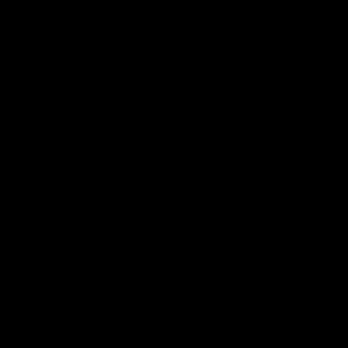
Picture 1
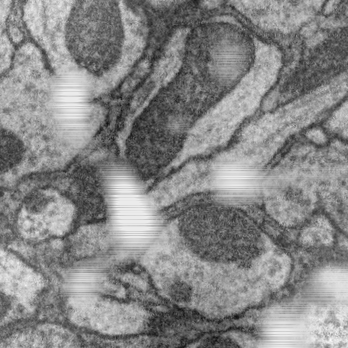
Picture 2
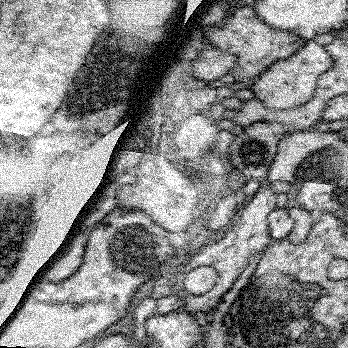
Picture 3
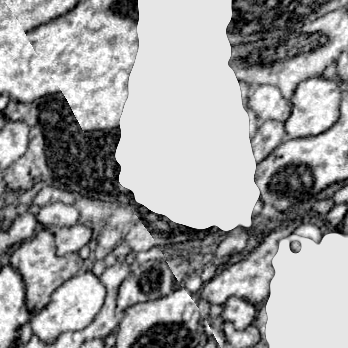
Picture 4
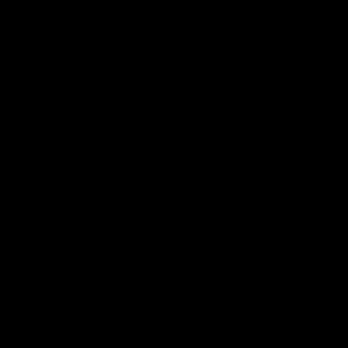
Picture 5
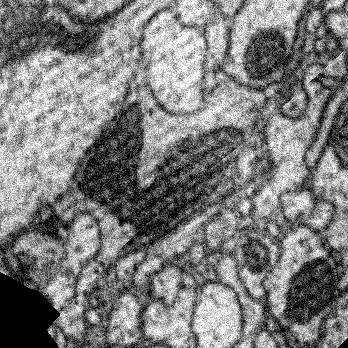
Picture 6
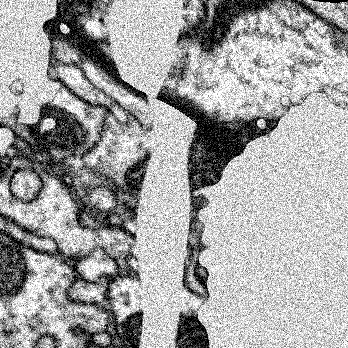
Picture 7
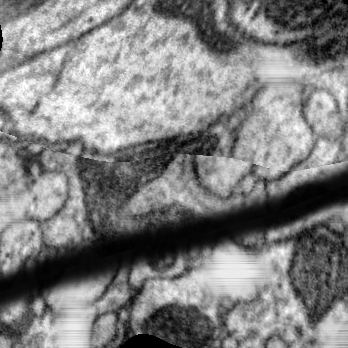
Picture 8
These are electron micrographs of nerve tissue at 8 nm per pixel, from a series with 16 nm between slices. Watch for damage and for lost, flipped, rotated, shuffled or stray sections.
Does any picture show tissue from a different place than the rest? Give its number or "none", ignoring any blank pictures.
2

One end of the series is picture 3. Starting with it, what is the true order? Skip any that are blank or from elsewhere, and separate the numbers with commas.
3, 4, 8, 6, 7

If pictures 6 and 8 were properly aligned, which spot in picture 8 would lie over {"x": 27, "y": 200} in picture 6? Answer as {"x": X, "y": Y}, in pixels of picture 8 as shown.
{"x": 69, "y": 126}

